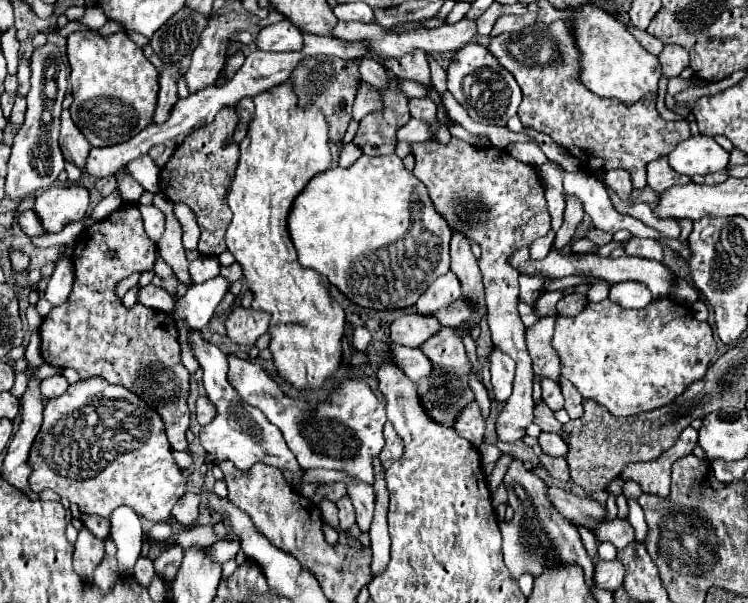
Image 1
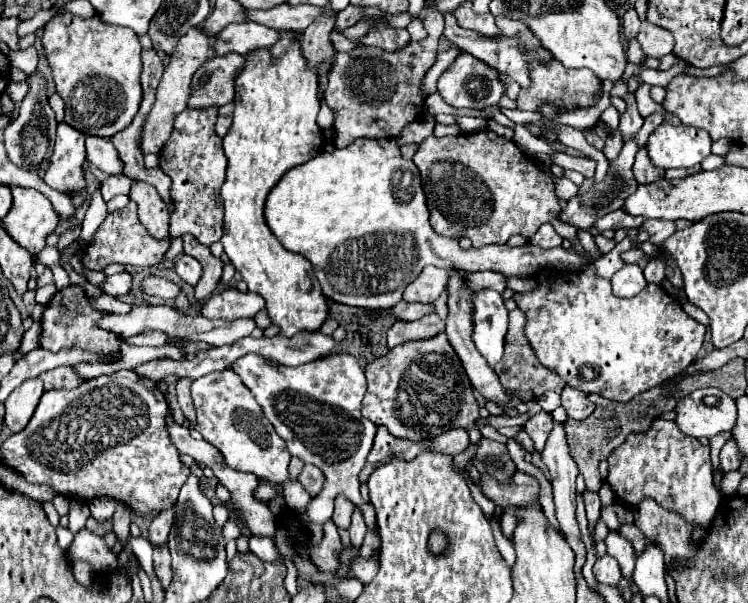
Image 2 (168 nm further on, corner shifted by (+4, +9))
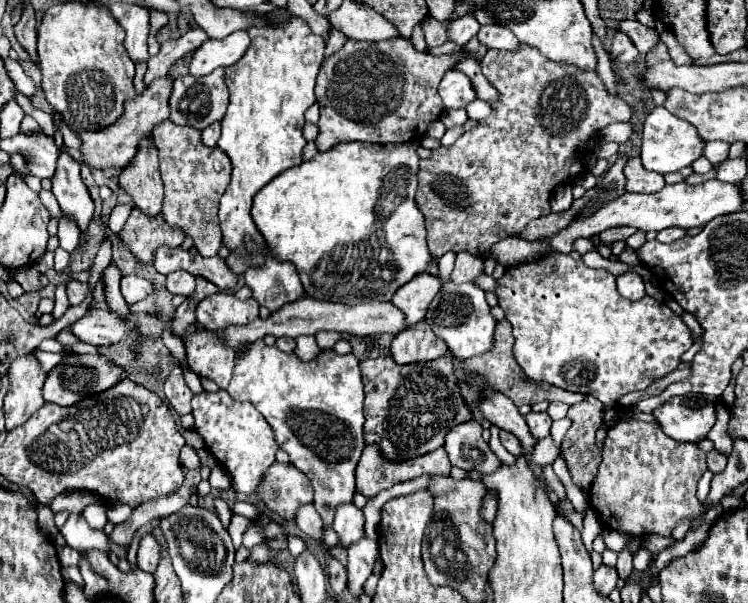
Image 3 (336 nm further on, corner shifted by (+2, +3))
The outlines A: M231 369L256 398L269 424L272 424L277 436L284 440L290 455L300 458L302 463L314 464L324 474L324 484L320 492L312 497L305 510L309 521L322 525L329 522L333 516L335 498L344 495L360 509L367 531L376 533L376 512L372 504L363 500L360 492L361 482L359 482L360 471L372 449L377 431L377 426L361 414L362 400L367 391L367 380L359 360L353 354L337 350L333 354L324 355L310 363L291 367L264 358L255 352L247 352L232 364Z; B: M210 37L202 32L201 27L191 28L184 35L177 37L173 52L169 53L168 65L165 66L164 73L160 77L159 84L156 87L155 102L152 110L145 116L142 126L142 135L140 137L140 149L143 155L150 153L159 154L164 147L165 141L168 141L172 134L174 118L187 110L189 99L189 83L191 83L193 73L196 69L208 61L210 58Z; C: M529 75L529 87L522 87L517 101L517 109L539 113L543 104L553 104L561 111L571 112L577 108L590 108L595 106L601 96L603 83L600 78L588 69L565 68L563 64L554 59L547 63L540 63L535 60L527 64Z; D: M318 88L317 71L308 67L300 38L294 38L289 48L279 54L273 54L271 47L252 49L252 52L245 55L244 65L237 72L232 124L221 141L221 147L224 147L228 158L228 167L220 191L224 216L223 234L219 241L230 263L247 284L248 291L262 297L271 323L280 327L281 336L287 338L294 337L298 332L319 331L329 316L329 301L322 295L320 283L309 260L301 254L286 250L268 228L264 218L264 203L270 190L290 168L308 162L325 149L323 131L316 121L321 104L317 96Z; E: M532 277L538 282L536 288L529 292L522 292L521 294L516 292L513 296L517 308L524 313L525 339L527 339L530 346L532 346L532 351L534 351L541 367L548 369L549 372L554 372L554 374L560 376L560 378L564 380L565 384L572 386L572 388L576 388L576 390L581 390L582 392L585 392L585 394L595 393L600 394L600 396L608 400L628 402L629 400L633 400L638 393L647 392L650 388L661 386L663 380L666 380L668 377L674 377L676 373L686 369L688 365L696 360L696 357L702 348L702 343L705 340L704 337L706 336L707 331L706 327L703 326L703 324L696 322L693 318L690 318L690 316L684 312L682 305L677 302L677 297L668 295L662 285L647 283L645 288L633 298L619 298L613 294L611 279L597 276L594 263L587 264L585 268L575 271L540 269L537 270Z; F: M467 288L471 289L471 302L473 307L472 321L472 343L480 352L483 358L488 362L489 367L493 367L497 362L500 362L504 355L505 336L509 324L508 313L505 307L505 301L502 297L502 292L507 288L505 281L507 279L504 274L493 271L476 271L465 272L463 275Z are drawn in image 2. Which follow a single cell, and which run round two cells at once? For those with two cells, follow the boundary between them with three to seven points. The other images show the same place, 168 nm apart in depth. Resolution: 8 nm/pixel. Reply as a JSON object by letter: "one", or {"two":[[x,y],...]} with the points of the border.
{"A":"one","B":"one","C":"one","D":"one","E":"one","F":{"two":[[471,291],[480,288],[491,288],[501,295]]}}

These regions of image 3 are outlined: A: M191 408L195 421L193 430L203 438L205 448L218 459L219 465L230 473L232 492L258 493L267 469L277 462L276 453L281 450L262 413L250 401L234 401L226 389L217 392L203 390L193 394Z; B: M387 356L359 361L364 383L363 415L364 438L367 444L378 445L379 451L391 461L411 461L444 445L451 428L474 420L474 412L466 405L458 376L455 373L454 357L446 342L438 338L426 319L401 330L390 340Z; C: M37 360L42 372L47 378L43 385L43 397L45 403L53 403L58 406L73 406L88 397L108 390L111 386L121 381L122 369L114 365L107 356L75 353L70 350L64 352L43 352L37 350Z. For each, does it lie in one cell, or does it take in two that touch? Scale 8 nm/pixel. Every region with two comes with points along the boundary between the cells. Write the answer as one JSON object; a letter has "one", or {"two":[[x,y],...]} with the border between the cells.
{"A":"one","B":{"two":[[388,354],[398,364],[433,360],[442,355],[450,354]]},"C":{"two":[[72,354],[60,363],[47,375]]}}

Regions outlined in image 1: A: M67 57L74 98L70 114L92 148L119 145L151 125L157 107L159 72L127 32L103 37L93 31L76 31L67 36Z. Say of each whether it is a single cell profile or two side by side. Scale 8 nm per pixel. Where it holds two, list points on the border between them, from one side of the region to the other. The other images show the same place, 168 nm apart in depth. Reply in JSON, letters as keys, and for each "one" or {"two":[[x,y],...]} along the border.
{"A":"one"}

